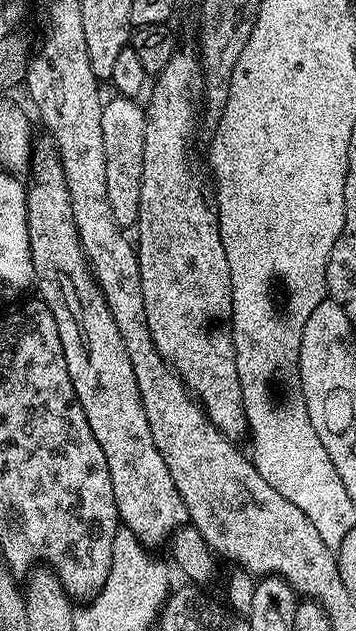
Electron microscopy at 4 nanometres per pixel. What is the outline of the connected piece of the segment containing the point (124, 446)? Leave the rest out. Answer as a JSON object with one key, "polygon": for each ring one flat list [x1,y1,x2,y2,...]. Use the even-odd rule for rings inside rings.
{"polygon":[[43,135,40,141,38,138,34,142,30,173,31,185,29,181,26,186,27,226,35,272,34,288,39,289,38,300,45,302,49,311,53,311,53,319,57,319,57,335,61,335,61,351,65,355,65,367,69,371,73,391,85,411,85,419,89,419,89,427,97,443,101,443,101,451,105,451,105,463,109,463,109,479,113,483,113,499,120,522,133,531,133,535,137,535,142,545,166,546,172,533,188,524,185,499,181,499,181,491,177,491,177,483,173,483,173,475,169,475,169,467,165,467,165,459,161,451,157,451,153,435,149,435,149,419,145,419,145,407,141,407,141,391,137,391,137,379,133,379,133,366,125,352,121,331,117,331,117,323,109,311,107,300,83,253,83,244,73,223,73,203,69,199,63,161,50,136]]}

